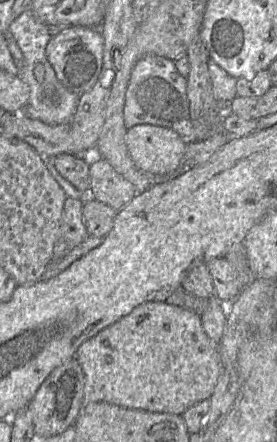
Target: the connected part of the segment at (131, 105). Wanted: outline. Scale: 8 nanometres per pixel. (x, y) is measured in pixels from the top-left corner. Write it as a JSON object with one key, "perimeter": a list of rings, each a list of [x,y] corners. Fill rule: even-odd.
{"perimeter":[[[156,55],[139,60],[131,73],[125,94],[124,123],[127,129],[136,125],[151,124],[175,131],[187,143],[206,140],[222,131],[222,120],[205,123],[192,119],[187,98],[187,78],[180,75],[175,61]]]}

